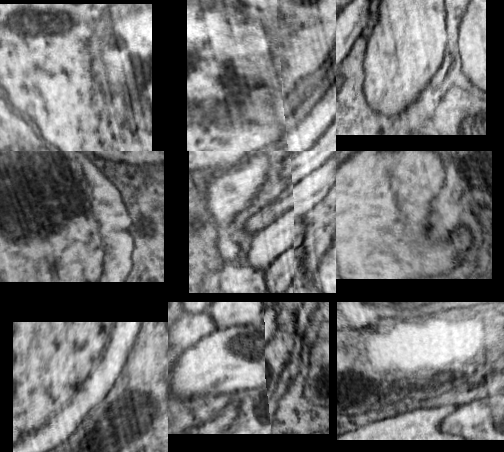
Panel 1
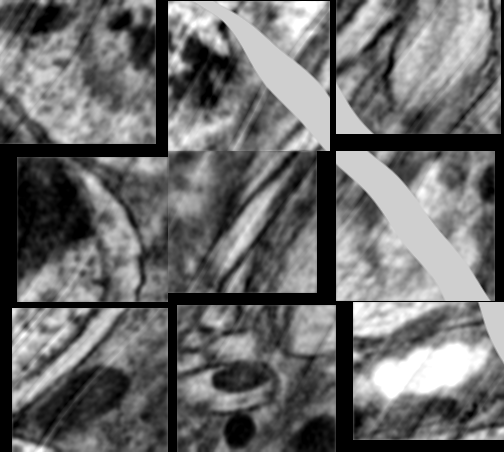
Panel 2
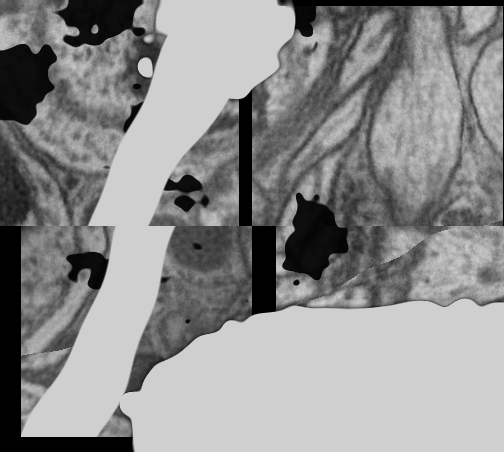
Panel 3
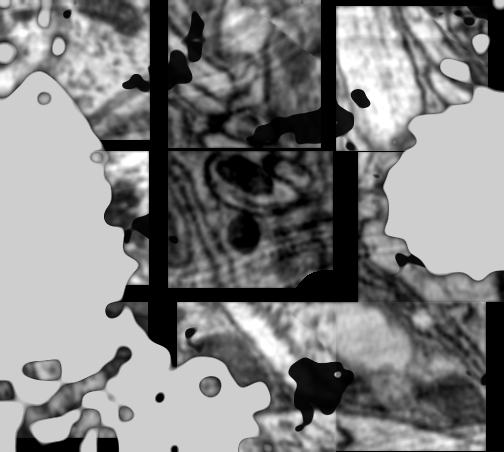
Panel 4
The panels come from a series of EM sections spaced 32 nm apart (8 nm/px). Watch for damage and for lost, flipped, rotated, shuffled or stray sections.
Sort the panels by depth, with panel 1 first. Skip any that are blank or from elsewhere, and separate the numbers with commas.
1, 2, 4, 3

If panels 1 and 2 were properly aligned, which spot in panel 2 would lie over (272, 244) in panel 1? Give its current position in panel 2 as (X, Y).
(223, 261)

